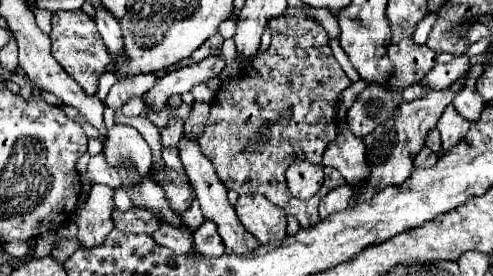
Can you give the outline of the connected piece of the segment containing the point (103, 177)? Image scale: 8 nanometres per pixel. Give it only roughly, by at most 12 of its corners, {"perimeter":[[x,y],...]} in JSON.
{"perimeter":[[92,156],[86,174],[88,184],[106,184],[120,188],[118,172],[102,160],[104,156]]}

